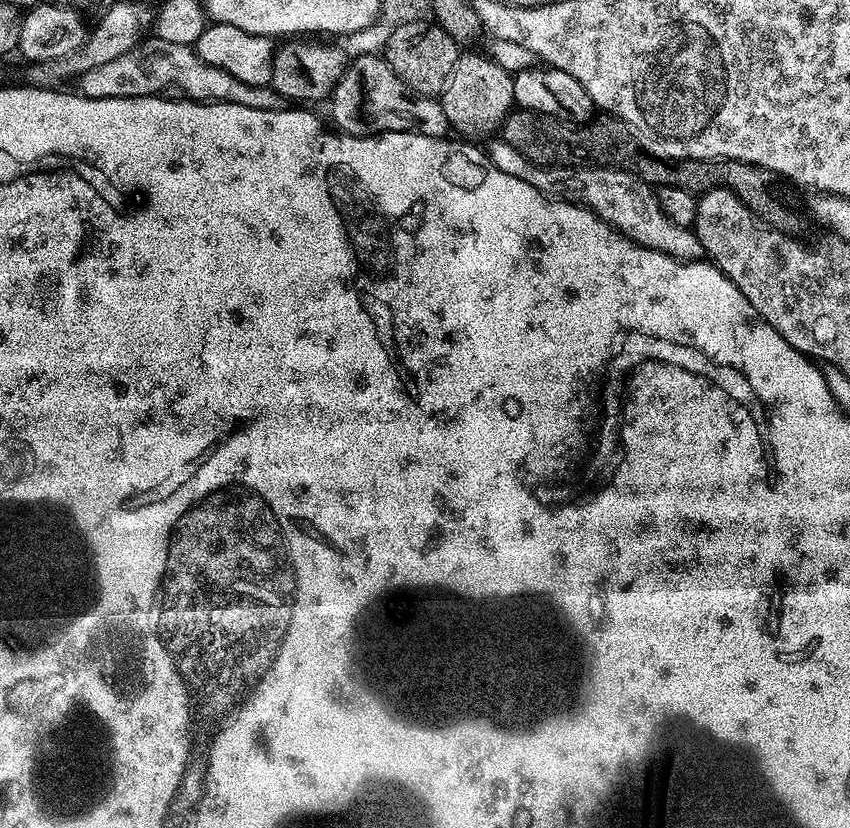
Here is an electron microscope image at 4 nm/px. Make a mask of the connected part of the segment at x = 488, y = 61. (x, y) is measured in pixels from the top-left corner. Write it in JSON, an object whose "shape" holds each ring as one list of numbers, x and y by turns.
{"shape":[[465,51,454,62,454,70,438,99,449,125,468,136,488,138,504,123,514,108,513,73,502,69,491,57,480,52]]}

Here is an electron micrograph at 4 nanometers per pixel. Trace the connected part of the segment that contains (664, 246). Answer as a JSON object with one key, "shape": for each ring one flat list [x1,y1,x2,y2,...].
{"shape":[[502,138,489,139,487,144,486,155,498,170,502,170,502,174,510,174,514,178,522,178,522,182,530,182,534,190,543,192,546,196,584,205,634,243,664,252,676,260,699,260,704,256,704,247,702,242,698,242,695,231,686,226,678,226,675,222,670,222,670,218,666,218,656,197,656,188,642,178,625,172,623,168,535,164,518,154,518,150,514,150,514,146,510,146,510,142]]}

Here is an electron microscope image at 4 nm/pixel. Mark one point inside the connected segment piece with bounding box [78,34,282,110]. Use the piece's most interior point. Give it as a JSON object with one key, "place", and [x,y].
{"place":[148,67]}

